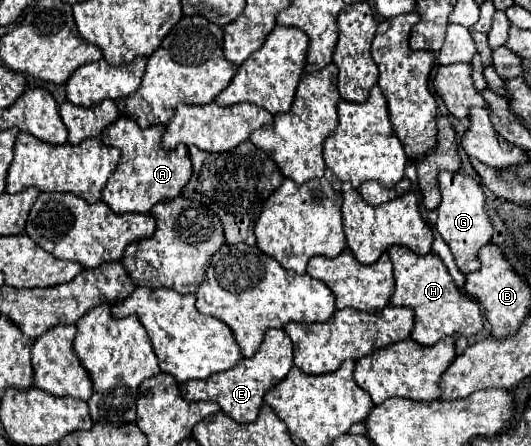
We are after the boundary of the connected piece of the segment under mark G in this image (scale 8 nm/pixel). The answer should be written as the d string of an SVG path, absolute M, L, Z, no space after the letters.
M442 171L442 175L438 175L438 185L440 185L440 191L442 191L442 203L438 207L436 231L448 243L458 269L464 275L468 275L468 273L472 273L480 267L478 251L494 235L494 229L492 229L488 213L486 213L486 197L484 197L484 191L482 191L480 183L474 177L462 173L462 171L458 171L458 173Z

